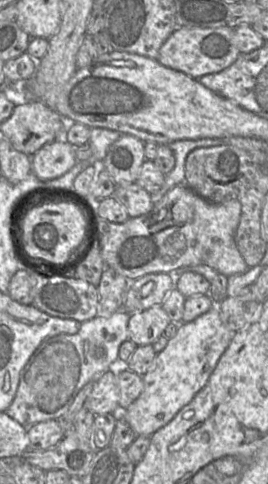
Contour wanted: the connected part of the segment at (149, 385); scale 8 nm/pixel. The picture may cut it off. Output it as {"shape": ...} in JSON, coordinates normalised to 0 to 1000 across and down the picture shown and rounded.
{"shape":[[[806,632],[728,661],[679,669],[530,777],[534,808],[519,820],[440,855],[474,870],[507,901],[567,901],[720,824],[769,795],[817,740],[858,711],[866,690],[825,663]]]}

